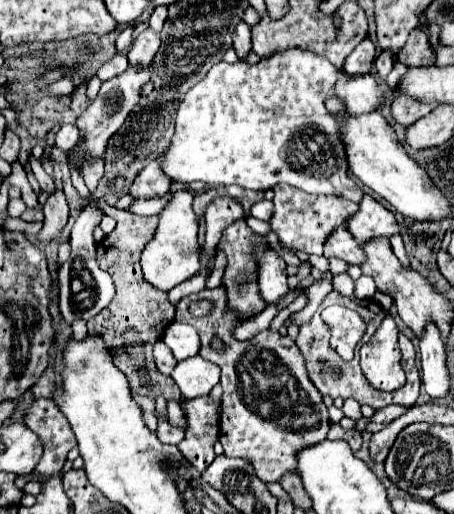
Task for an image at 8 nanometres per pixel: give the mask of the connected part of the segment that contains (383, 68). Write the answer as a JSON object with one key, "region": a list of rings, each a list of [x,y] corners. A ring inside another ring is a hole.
{"region":[[[381,53],[381,55],[377,57],[377,61],[375,61],[375,69],[377,69],[379,77],[387,79],[389,71],[393,69],[393,55],[391,55],[391,53]]]}

